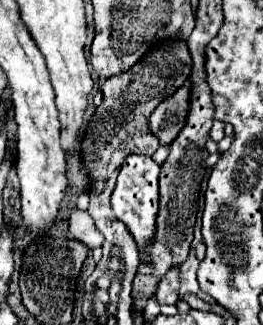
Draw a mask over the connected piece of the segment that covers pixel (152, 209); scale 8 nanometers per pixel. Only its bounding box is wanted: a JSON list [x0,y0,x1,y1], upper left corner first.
[111,153,159,253]

